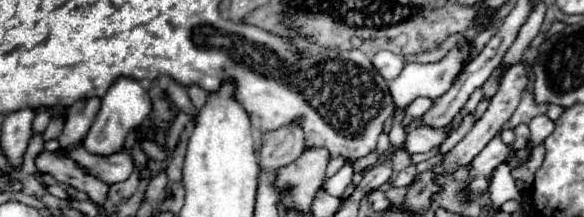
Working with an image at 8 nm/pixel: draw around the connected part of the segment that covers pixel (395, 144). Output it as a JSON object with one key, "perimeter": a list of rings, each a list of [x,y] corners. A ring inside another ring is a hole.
{"perimeter":[[[463,38],[455,48],[451,48],[447,52],[447,56],[443,56],[439,62],[433,62],[433,64],[407,64],[403,68],[403,72],[389,84],[389,90],[395,98],[395,104],[397,104],[397,112],[395,112],[395,122],[393,122],[393,128],[389,132],[389,138],[391,138],[391,148],[399,148],[403,144],[403,136],[405,136],[405,130],[401,126],[401,120],[403,120],[403,110],[419,96],[427,96],[427,98],[439,98],[443,96],[451,84],[455,82],[455,78],[461,74],[461,70],[465,68],[465,64],[469,62],[469,54],[471,54],[471,48],[473,48],[473,42],[469,38]]]}

